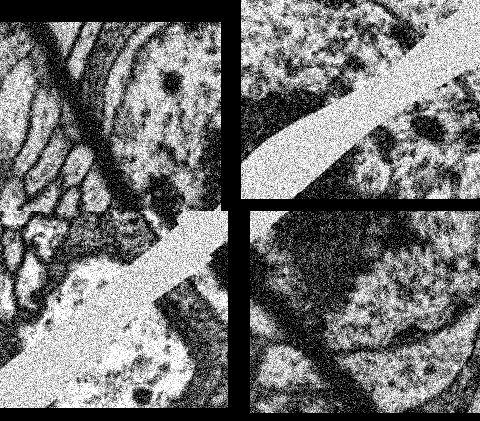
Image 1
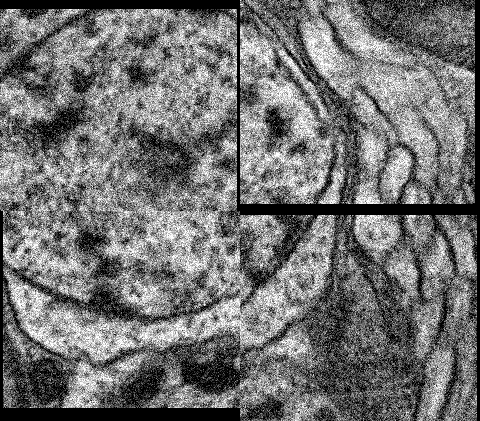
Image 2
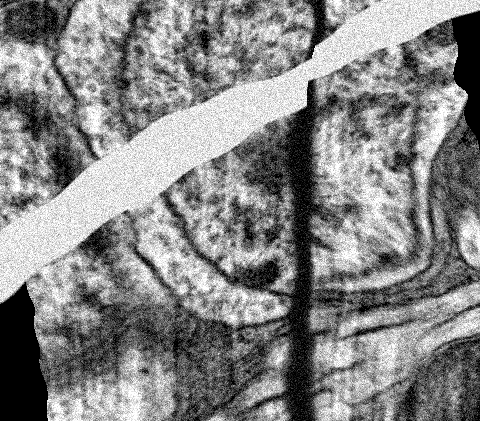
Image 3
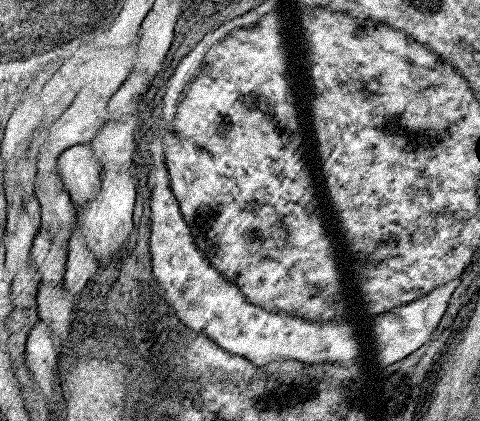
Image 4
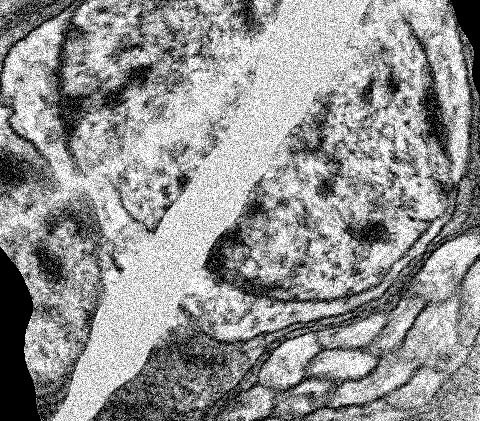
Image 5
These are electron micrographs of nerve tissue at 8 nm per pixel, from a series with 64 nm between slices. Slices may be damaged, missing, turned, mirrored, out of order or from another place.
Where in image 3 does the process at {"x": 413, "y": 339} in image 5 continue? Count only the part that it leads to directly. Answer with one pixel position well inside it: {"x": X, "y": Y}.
{"x": 389, "y": 357}

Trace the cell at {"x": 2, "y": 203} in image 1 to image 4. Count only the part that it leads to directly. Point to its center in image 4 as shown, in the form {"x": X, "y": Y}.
{"x": 20, "y": 229}

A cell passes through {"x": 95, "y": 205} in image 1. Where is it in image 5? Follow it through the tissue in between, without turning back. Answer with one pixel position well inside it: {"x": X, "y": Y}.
{"x": 281, "y": 369}

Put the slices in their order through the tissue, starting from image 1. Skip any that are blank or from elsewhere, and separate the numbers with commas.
1, 3, 4, 2, 5

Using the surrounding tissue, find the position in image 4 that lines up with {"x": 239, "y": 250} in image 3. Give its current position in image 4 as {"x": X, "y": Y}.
{"x": 241, "y": 246}

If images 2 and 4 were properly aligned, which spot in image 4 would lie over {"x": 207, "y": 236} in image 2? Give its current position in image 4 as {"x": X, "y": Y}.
{"x": 306, "y": 248}

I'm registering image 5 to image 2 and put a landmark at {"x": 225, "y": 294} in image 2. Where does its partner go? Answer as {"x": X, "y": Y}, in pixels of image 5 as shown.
{"x": 123, "y": 195}

